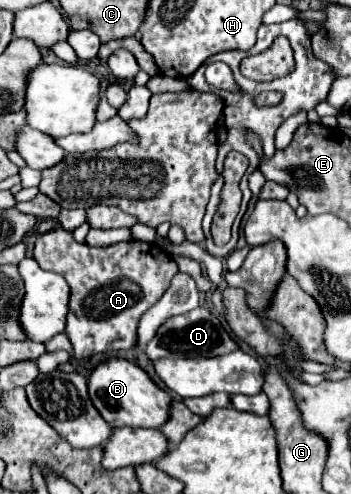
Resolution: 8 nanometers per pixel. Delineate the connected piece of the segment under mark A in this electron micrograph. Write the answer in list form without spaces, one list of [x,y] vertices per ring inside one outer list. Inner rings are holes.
[[[58,225],[36,239],[34,259],[42,269],[62,275],[70,285],[64,333],[72,343],[74,359],[132,349],[140,317],[158,303],[178,273],[178,263],[156,243],[126,241],[112,247],[88,247],[76,243],[72,233]]]

